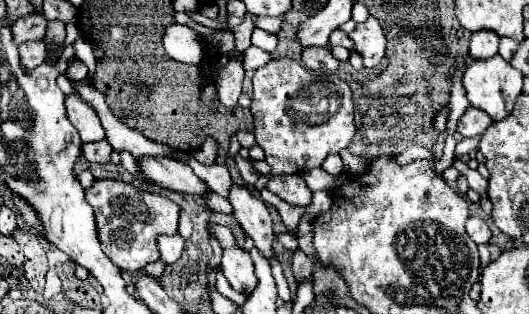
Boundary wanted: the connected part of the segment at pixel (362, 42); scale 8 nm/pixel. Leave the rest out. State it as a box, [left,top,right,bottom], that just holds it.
[349,16,387,68]

